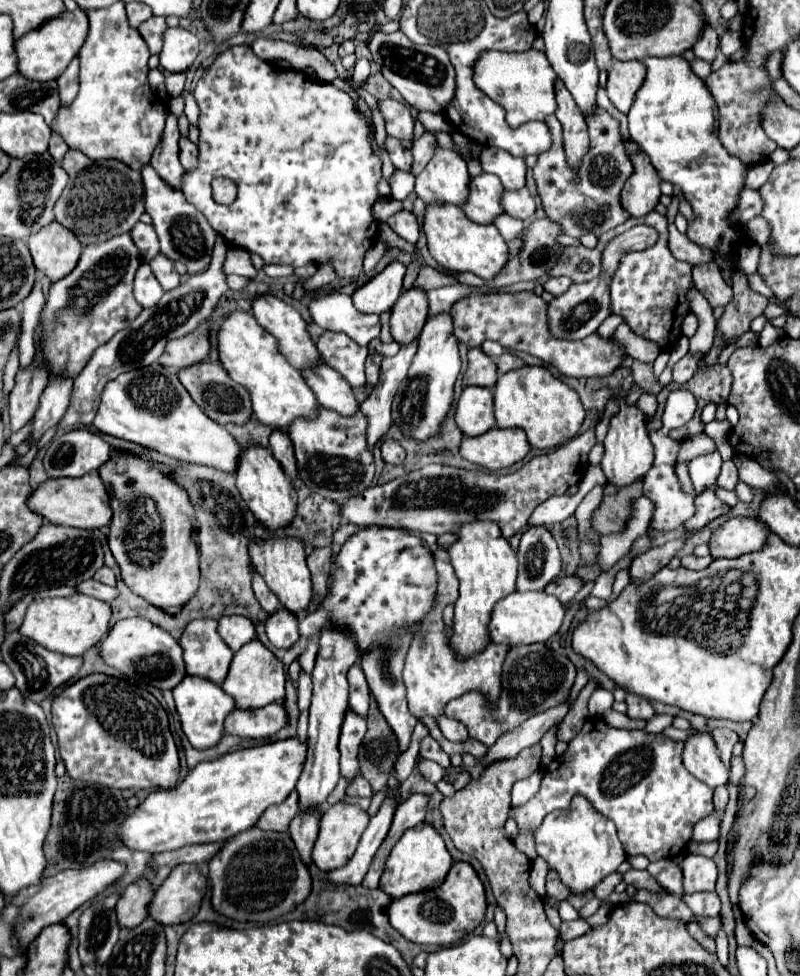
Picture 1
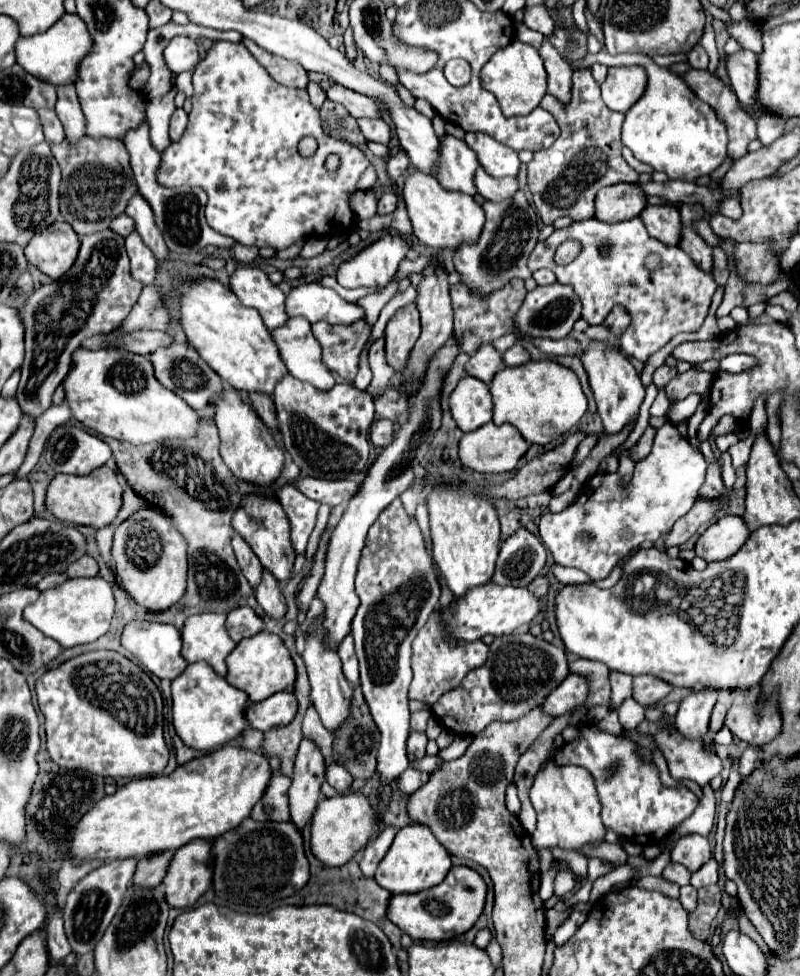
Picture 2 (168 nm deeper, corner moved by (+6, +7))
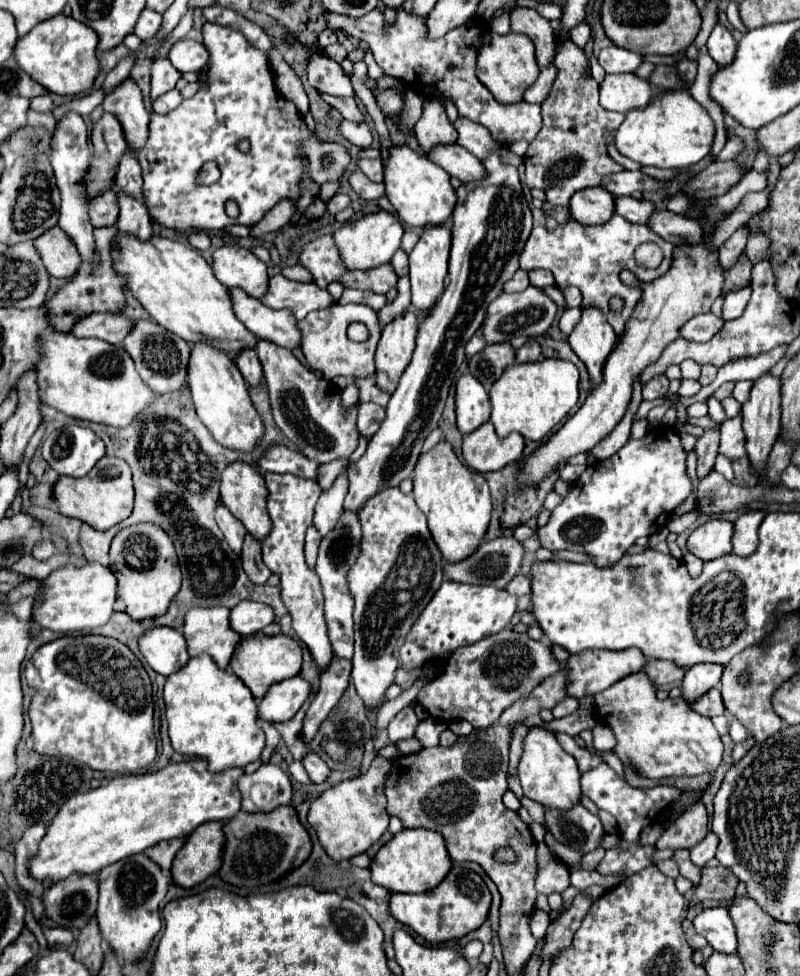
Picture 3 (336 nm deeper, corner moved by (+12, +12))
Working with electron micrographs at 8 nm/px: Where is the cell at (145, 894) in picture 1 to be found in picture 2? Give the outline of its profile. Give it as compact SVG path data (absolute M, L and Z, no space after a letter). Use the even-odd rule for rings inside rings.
M164 851L164 853L156 853L156 855L140 859L134 879L132 879L132 885L148 887L148 889L158 887L162 877L166 875L166 867L168 867L172 855L174 855L174 851Z

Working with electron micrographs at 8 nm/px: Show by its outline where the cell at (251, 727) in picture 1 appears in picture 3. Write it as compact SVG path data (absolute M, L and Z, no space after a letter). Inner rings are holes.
M300 676L292 678L292 680L284 680L276 686L270 686L268 694L260 700L258 712L262 720L268 722L286 722L290 720L300 706L304 704L304 700L308 698L312 686L302 680Z

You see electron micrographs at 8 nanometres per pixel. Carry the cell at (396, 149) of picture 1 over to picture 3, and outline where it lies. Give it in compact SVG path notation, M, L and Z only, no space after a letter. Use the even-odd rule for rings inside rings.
M318 92L318 94L320 94L320 98L322 98L328 106L336 108L346 120L364 122L364 116L360 114L360 110L358 110L354 98L338 98L338 96L330 96L330 94L322 94L322 92Z

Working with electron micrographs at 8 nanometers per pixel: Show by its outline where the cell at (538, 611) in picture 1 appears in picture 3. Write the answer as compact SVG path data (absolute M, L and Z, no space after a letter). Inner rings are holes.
M444 580L430 604L420 612L418 620L410 628L404 644L398 650L398 662L404 670L416 670L428 660L448 656L456 648L470 646L486 636L504 630L516 614L516 598L494 586L472 586Z

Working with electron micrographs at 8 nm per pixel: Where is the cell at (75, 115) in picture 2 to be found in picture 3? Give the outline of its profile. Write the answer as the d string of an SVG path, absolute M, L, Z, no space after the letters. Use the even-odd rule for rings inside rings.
M68 114L66 118L62 118L58 122L58 130L54 134L52 140L52 156L50 156L54 174L56 174L56 184L60 190L60 198L62 198L62 208L60 208L60 220L58 226L62 230L66 230L66 234L74 240L82 260L98 264L98 254L94 250L94 226L90 224L88 218L88 196L84 194L84 186L82 186L82 178L90 166L90 146L88 146L88 130L86 124L82 120L82 116L78 114Z

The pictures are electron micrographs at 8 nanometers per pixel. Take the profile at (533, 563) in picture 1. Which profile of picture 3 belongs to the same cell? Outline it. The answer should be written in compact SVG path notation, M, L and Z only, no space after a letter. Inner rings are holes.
M500 536L496 540L490 542L482 542L474 554L470 554L468 558L454 562L454 564L446 564L444 572L448 576L448 580L452 582L464 582L464 584L488 584L488 586L496 586L496 588L504 588L520 570L522 564L522 556L524 556L524 548L516 538L508 538L508 536Z

